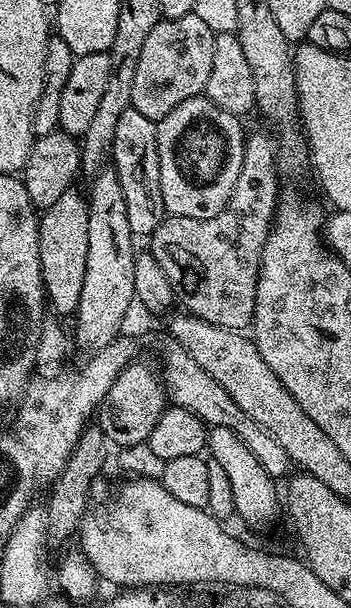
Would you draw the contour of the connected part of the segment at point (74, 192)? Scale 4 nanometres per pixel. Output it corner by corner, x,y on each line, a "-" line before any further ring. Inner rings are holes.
74,188
63,192
55,204
44,207
39,218
39,258
45,281
48,305
57,314
76,315
79,298
83,296
83,275
87,273
87,216
89,204
84,193

